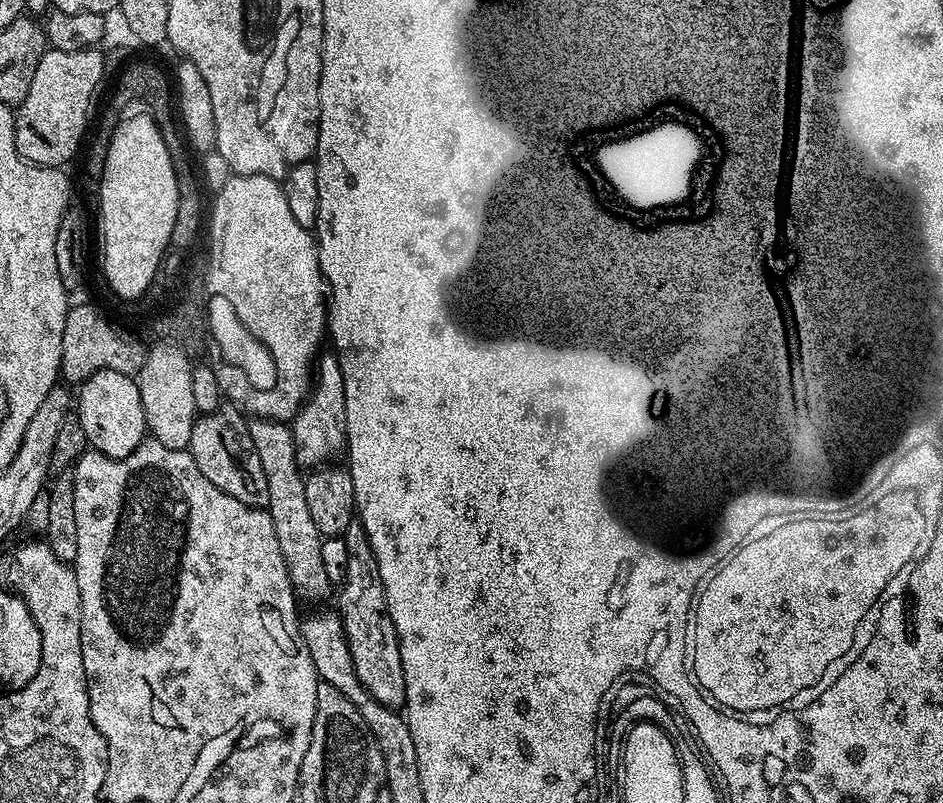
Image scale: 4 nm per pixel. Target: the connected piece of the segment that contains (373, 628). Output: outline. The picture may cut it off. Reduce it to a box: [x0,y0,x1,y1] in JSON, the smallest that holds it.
[338,519,406,709]

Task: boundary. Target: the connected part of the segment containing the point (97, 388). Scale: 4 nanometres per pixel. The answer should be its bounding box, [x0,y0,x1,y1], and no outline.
[78,370,146,460]

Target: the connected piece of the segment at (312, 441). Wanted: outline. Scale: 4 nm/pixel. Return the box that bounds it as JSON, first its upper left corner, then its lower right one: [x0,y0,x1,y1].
[290,355,348,469]

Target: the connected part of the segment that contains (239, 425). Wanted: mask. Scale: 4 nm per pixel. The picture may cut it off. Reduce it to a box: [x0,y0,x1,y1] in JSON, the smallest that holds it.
[187,406,270,509]

